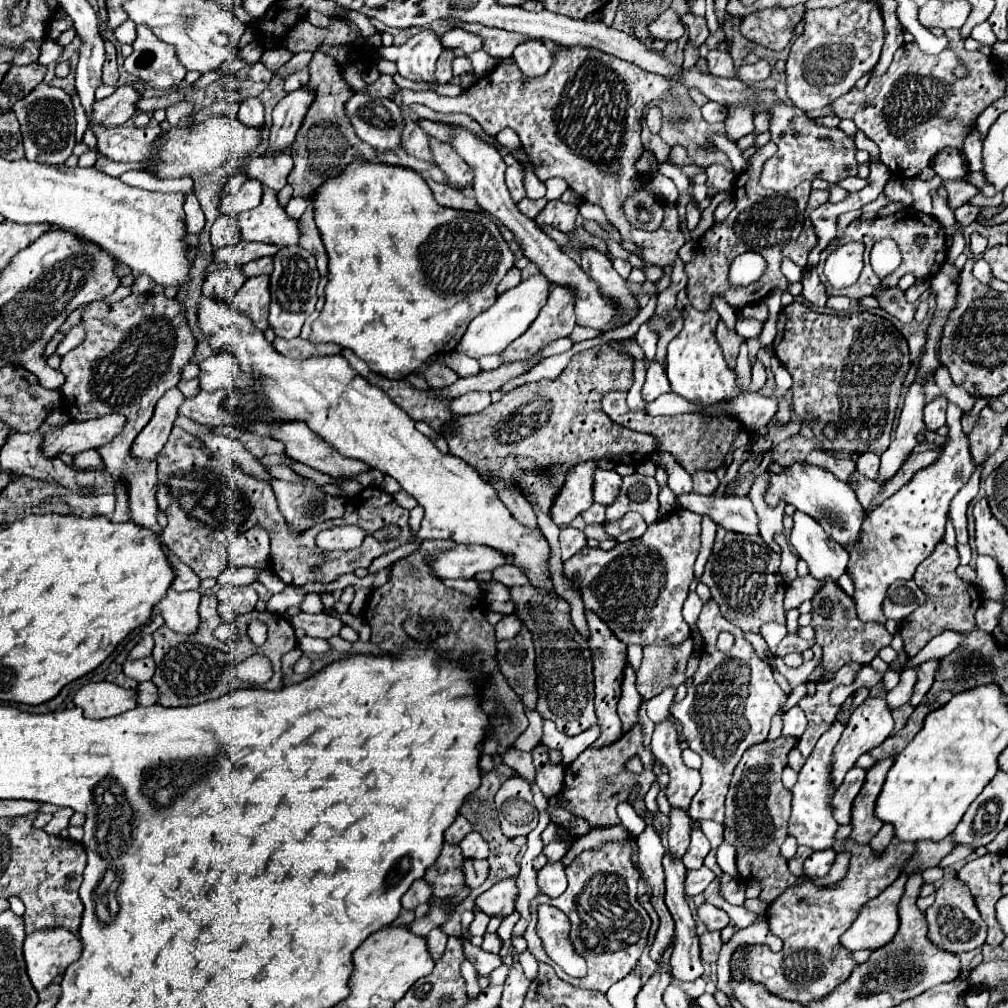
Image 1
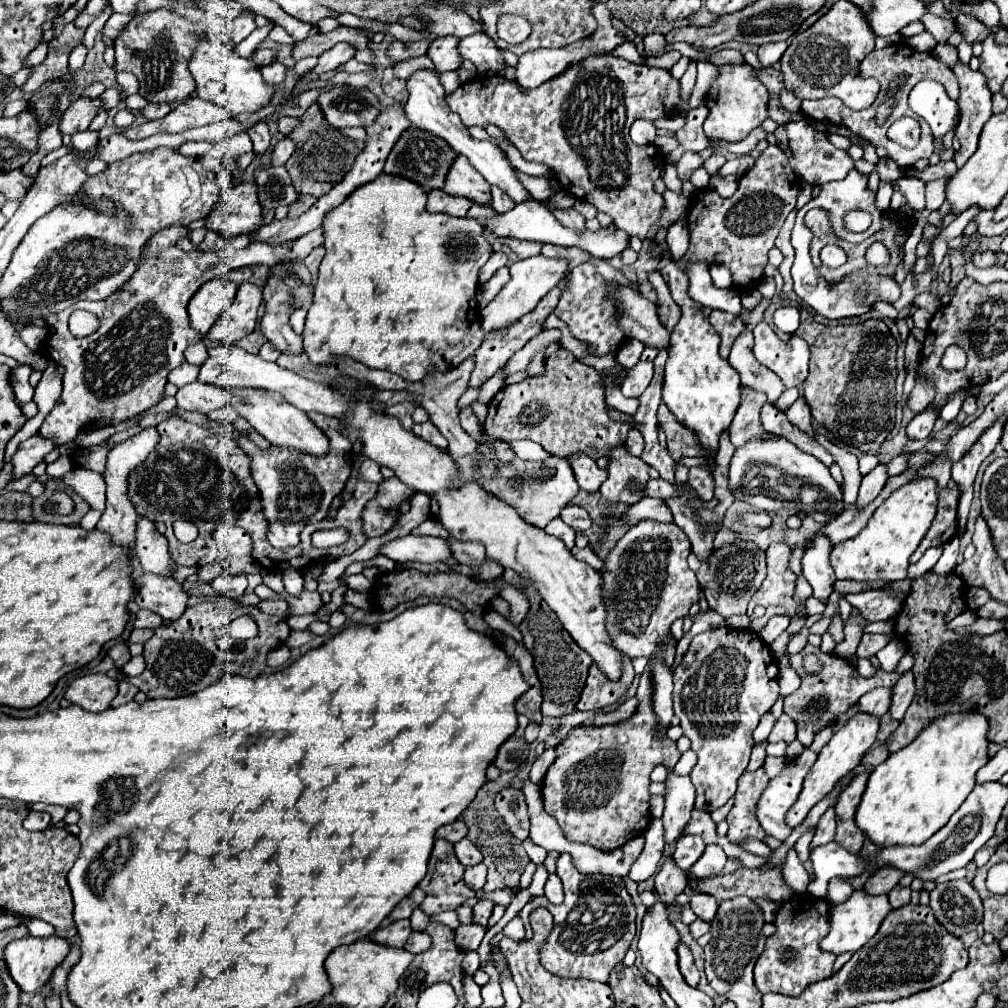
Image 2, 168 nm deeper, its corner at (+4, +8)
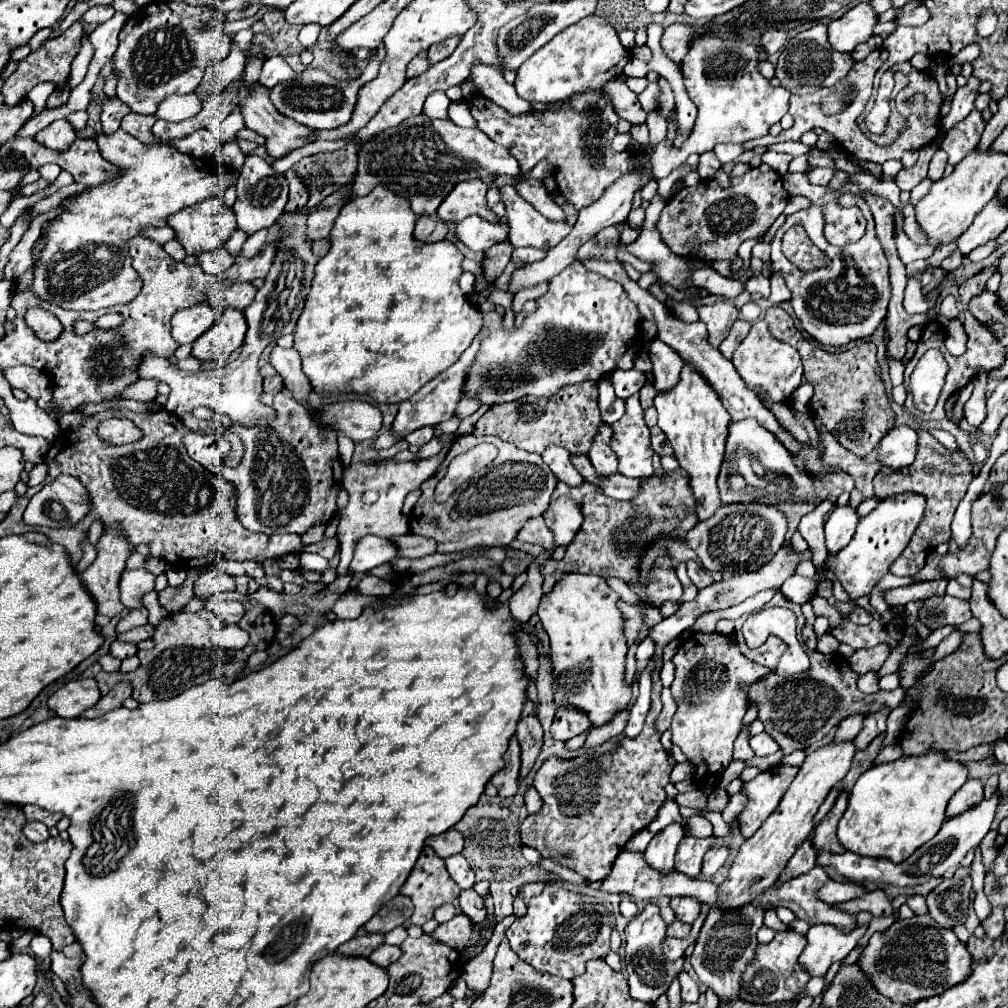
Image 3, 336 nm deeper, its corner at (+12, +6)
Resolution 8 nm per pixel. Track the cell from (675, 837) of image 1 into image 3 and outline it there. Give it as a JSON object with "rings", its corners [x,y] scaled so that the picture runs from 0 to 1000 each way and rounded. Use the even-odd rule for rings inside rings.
{"rings":[[[642,898],[634,908],[626,912],[626,916],[620,922],[620,957],[622,957],[624,987],[632,993],[650,995],[658,985],[662,985],[668,971],[672,971],[674,965],[678,963],[678,951],[662,953],[658,949],[656,936],[660,932],[660,922],[662,918],[654,908],[652,898]]]}

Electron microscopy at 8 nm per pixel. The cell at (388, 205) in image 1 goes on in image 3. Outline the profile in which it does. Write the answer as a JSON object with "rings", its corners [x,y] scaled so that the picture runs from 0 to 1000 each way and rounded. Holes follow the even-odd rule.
{"rings":[[[372,186],[362,195],[350,195],[338,207],[338,211],[336,211],[336,215],[332,219],[332,225],[328,229],[328,247],[313,265],[313,277],[311,277],[309,291],[307,291],[307,297],[303,299],[303,307],[299,311],[299,314],[297,314],[295,326],[291,330],[291,334],[293,334],[293,342],[291,344],[299,352],[301,370],[307,374],[311,386],[314,390],[318,390],[320,394],[328,394],[328,392],[336,392],[336,390],[354,390],[354,392],[362,392],[364,390],[376,402],[378,400],[396,402],[398,398],[402,398],[410,390],[414,390],[422,380],[426,380],[426,376],[434,374],[438,368],[441,368],[443,364],[453,360],[457,350],[467,342],[467,338],[477,328],[479,310],[473,309],[469,303],[465,303],[461,291],[455,285],[455,275],[459,271],[459,267],[457,267],[459,251],[447,239],[436,239],[436,241],[430,241],[430,243],[414,241],[410,237],[410,233],[408,233],[410,225],[412,225],[412,213],[410,213],[406,201],[402,201],[402,197],[398,197],[396,193],[390,193],[388,189],[382,189],[382,186]]]}

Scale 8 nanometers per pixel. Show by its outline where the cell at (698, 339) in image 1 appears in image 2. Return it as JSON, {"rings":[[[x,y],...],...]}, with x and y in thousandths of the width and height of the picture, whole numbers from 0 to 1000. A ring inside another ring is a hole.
{"rings":[[[664,261],[658,267],[664,273],[664,287],[668,299],[676,305],[678,313],[672,324],[666,330],[664,354],[660,362],[660,380],[658,380],[658,398],[670,410],[670,414],[688,426],[701,447],[711,447],[713,432],[723,426],[729,408],[733,404],[733,370],[713,354],[713,332],[703,320],[703,305],[688,299],[682,291],[684,277],[670,261]]]}

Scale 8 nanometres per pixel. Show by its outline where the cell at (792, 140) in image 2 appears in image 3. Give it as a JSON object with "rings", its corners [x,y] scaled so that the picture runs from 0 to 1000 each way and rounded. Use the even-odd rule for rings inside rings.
{"rings":[[[807,166],[801,176],[805,178],[805,182],[811,182],[811,184],[820,184],[828,174],[828,168],[816,168],[816,166]]]}

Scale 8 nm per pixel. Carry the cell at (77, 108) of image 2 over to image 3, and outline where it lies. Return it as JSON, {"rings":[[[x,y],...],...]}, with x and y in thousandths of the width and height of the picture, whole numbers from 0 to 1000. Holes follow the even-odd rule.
{"rings":[[[57,118],[47,128],[39,130],[35,138],[37,138],[37,142],[41,142],[47,148],[66,150],[70,146],[70,142],[76,138],[76,134],[74,134],[74,130],[72,130],[72,126],[70,126],[68,120]]]}

